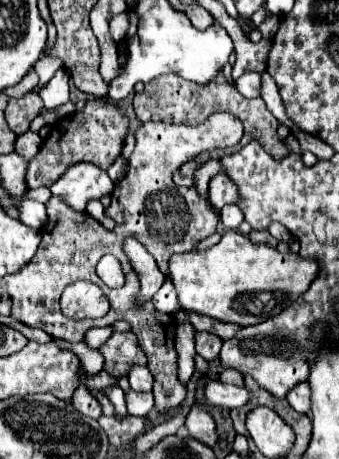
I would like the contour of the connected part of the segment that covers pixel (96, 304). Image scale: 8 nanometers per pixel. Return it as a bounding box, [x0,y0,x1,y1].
[60,282,110,320]

